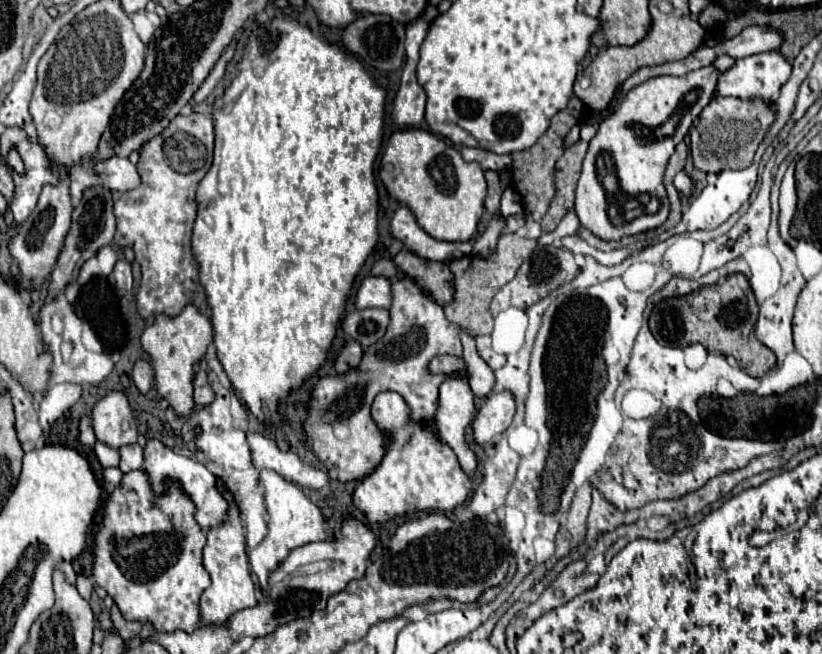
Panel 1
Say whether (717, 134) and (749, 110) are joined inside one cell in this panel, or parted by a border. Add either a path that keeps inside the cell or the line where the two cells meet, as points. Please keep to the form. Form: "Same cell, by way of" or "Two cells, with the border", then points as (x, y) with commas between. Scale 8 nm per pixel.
Same cell, by way of (741, 127)

